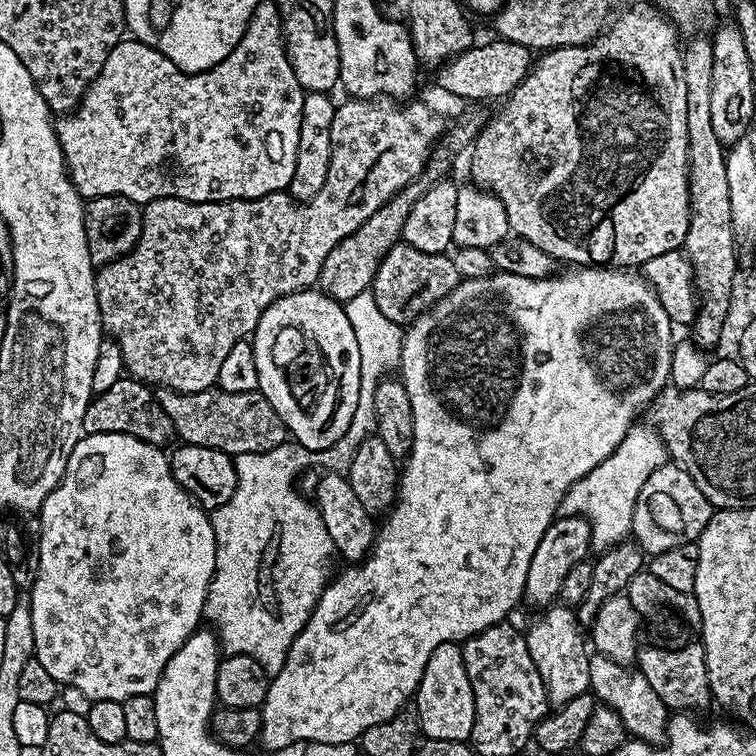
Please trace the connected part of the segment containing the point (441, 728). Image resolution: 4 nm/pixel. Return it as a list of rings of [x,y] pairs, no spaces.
[[[459,643],[443,644],[430,654],[422,682],[416,687],[414,711],[420,722],[420,732],[429,740],[467,741],[471,737],[476,713],[474,690],[466,670],[464,650]]]

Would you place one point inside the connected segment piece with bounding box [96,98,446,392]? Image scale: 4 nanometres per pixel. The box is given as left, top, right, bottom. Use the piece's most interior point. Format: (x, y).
(200, 277)

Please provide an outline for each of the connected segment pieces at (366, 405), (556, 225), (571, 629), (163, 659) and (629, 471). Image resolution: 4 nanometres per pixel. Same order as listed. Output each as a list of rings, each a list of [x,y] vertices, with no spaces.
[[[365,291],[343,303],[346,318],[354,326],[354,338],[358,338],[358,354],[360,355],[360,389],[358,390],[358,410],[354,410],[354,418],[348,427],[346,437],[349,445],[355,446],[373,435],[376,430],[376,411],[374,410],[374,390],[380,381],[389,374],[395,373],[400,366],[402,342],[405,329],[401,325],[390,322],[382,310],[378,310],[378,302],[374,302],[371,291]]]
[[[655,3],[632,4],[610,27],[590,44],[573,48],[554,48],[533,63],[528,76],[506,98],[504,109],[485,123],[470,148],[472,176],[477,185],[488,189],[500,199],[508,211],[508,227],[526,242],[546,250],[556,261],[569,260],[572,266],[607,266],[621,270],[636,270],[658,254],[670,254],[683,249],[686,230],[690,226],[688,197],[688,134],[686,132],[686,74],[684,53],[678,29]]]
[[[564,604],[549,605],[536,614],[536,622],[525,631],[530,658],[538,666],[551,709],[561,708],[579,694],[590,690],[590,648],[575,611]]]
[[[125,432],[81,435],[80,441],[68,456],[60,485],[46,497],[38,513],[40,561],[38,562],[38,578],[30,590],[32,625],[34,626],[34,658],[42,662],[42,667],[50,673],[50,678],[56,680],[57,685],[82,690],[82,694],[89,696],[92,701],[118,700],[122,702],[131,696],[146,696],[155,693],[158,682],[162,678],[162,670],[166,670],[166,662],[174,658],[182,642],[186,642],[186,638],[190,638],[202,624],[206,594],[216,569],[216,539],[209,513],[192,499],[189,492],[182,490],[182,486],[178,486],[172,473],[169,453],[164,451],[163,447],[148,444]]]
[[[633,426],[622,438],[622,442],[590,474],[586,474],[564,496],[560,503],[560,512],[566,516],[581,516],[592,528],[592,547],[597,553],[602,553],[615,544],[621,544],[629,539],[634,518],[634,506],[638,502],[638,494],[646,478],[654,474],[664,464],[669,463],[668,448],[655,427],[640,428]]]

